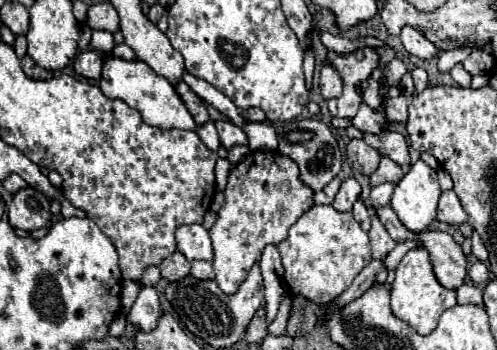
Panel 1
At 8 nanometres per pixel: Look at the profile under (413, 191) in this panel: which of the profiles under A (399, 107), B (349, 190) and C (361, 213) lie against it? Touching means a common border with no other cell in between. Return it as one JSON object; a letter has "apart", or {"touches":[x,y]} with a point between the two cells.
{"A":"apart","B":"apart","C":"apart"}

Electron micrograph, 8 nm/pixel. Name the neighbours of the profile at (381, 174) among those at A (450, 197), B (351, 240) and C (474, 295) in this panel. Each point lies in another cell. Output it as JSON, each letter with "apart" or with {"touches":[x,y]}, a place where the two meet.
{"A":"apart","B":"apart","C":"apart"}

